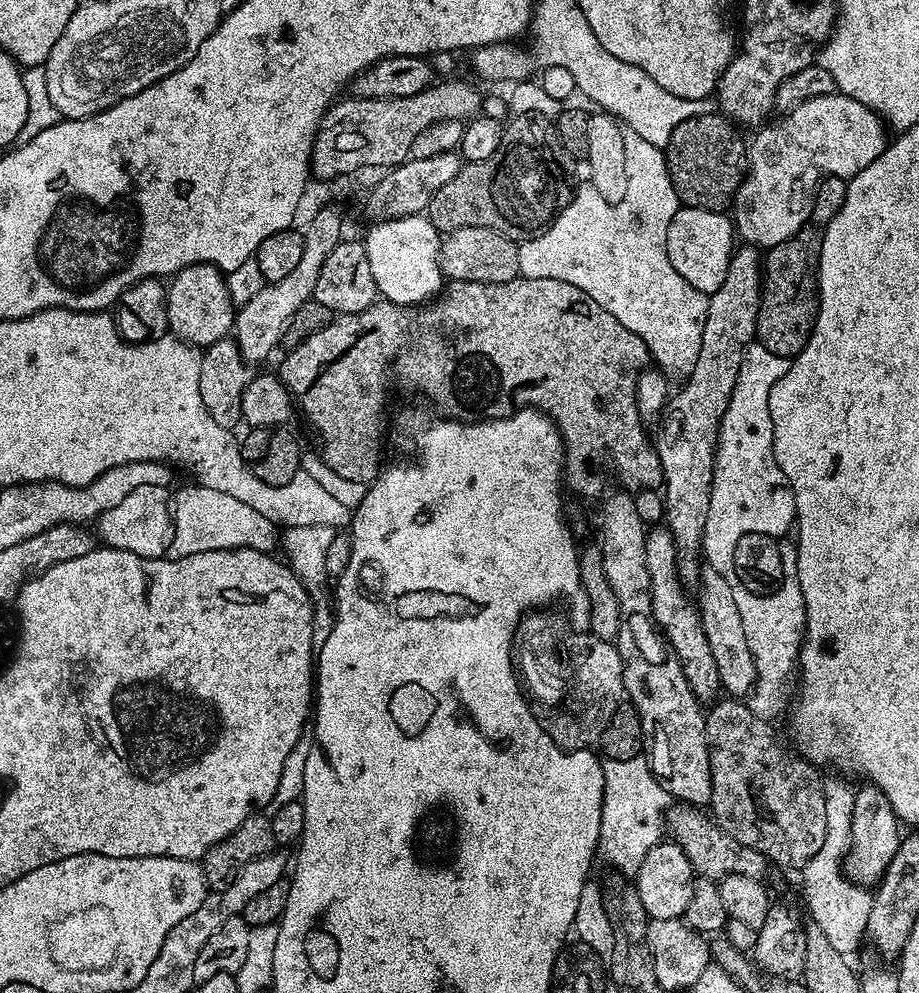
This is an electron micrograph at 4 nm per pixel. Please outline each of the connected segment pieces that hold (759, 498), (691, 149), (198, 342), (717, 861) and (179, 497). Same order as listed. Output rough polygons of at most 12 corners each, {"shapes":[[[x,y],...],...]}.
{"shapes":[[[748,345],[716,439],[707,567],[736,589],[746,703],[790,702],[806,606],[741,586],[742,537],[793,531],[770,390],[789,357]],[[727,116],[674,126],[666,149],[685,208],[721,212],[748,175]],[[195,264],[171,277],[168,327],[193,346],[233,331],[225,273]],[[672,806],[666,832],[697,877],[760,880],[764,857],[711,815]],[[224,491],[175,492],[169,560],[247,547],[277,525]]]}

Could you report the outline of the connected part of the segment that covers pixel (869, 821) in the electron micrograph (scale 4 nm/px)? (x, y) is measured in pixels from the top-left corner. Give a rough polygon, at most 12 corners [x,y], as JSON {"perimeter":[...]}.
{"perimeter":[[866,782],[853,793],[843,870],[875,885],[897,853],[900,821]]}

